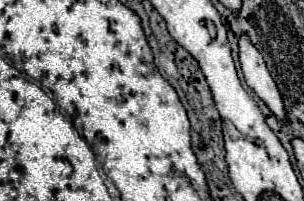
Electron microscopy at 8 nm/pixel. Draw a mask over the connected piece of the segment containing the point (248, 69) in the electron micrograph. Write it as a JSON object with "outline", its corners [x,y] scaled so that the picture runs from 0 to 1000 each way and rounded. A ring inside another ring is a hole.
{"outline":[[[799,164],[786,184],[786,303],[793,303],[793,353],[799,353],[799,383],[806,383],[813,423],[852,473],[852,493],[872,502],[872,522],[891,542],[891,562],[911,592],[938,592],[924,463],[918,463],[898,383],[878,353],[865,274],[819,204],[813,164]]]}

